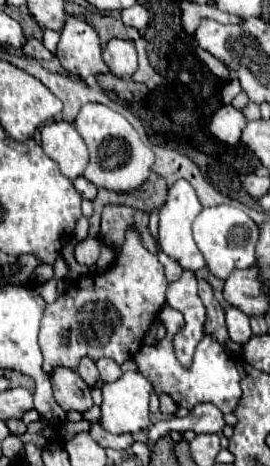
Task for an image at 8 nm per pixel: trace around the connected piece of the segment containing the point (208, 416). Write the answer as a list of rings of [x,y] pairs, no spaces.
[[[202,403],[196,405],[188,417],[180,419],[180,417],[170,417],[164,421],[158,421],[152,425],[150,429],[150,437],[146,443],[153,445],[162,435],[168,435],[170,431],[196,431],[196,433],[222,433],[224,427],[224,415],[218,407],[214,407],[212,403]]]

